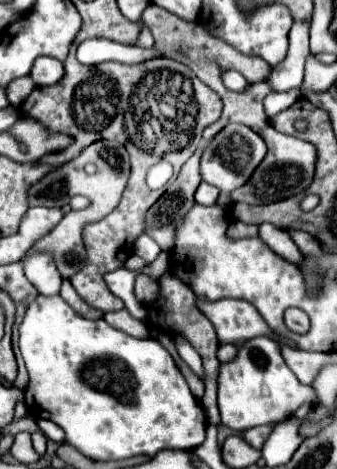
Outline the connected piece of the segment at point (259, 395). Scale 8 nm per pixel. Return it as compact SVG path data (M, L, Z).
M267 336L247 340L243 346L239 346L239 352L231 362L221 362L217 376L217 400L221 422L237 432L279 422L293 416L299 406L315 406L319 402L317 392L311 386L303 386L287 368L281 356L281 346Z

